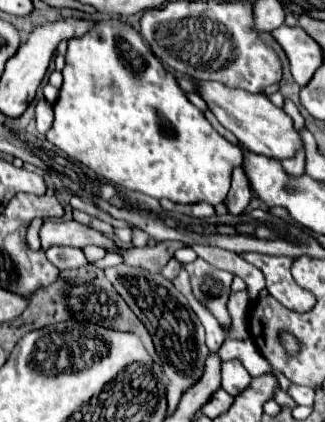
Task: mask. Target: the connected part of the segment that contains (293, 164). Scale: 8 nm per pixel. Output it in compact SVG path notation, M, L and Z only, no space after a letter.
M301 147L293 157L285 159L281 163L283 163L285 171L289 171L289 175L303 175L303 171L305 171L305 149Z

